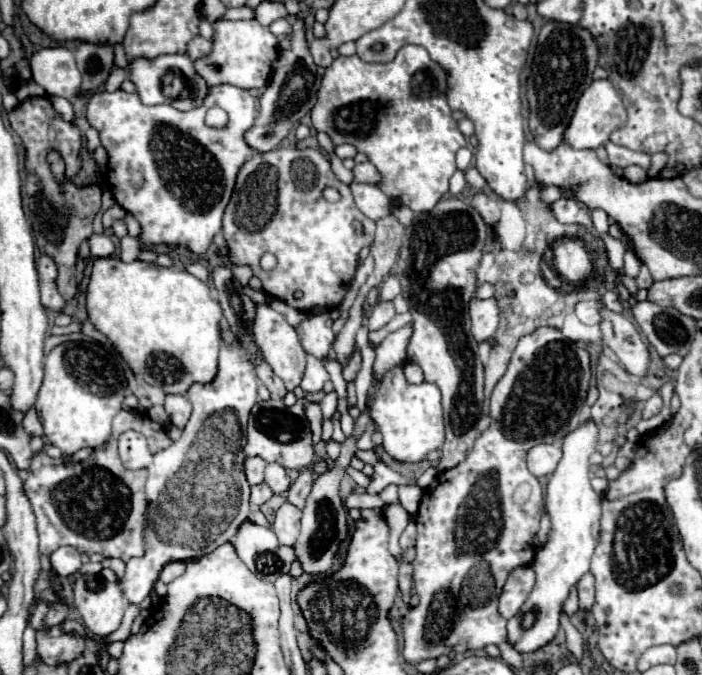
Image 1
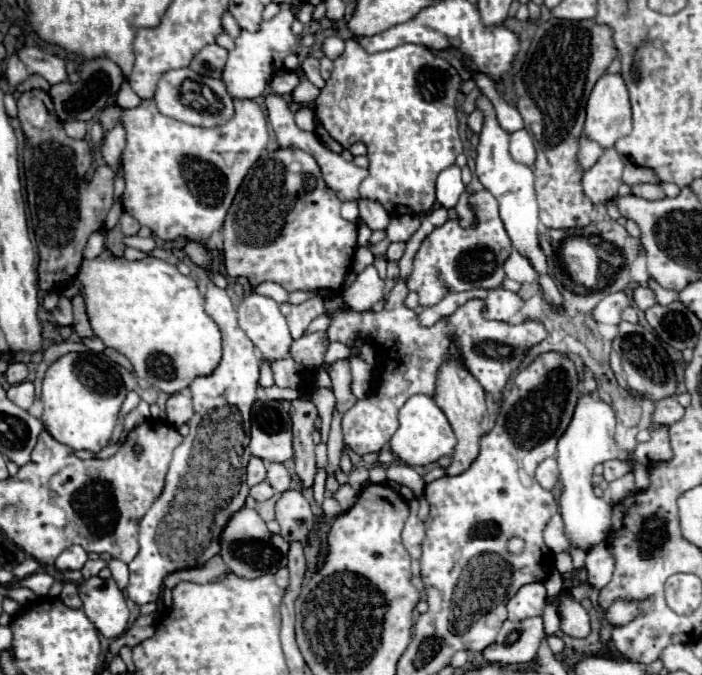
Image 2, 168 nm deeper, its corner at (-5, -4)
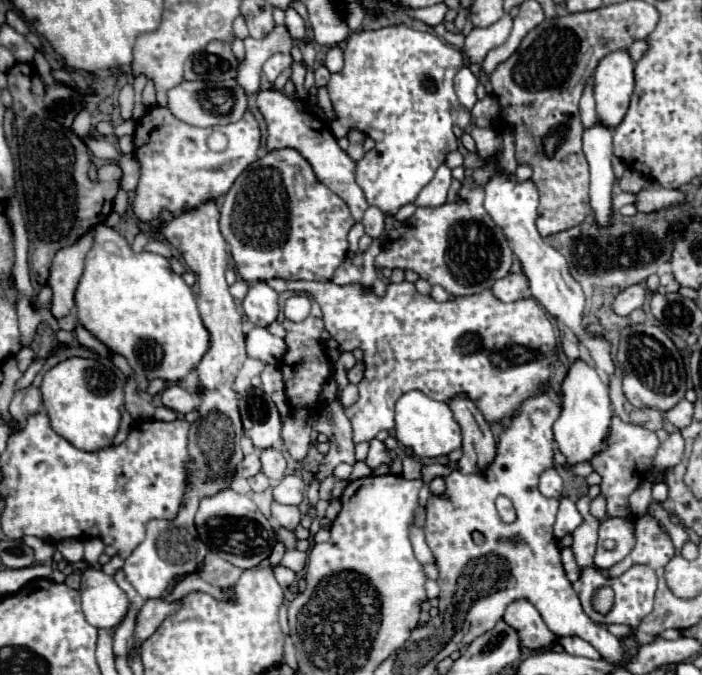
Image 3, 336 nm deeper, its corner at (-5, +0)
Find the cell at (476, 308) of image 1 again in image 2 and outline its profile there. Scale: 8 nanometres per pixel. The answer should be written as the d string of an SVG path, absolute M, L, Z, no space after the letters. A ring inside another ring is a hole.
M490 289L488 297L484 299L484 317L490 321L504 321L510 323L518 315L522 307L522 299L504 289Z

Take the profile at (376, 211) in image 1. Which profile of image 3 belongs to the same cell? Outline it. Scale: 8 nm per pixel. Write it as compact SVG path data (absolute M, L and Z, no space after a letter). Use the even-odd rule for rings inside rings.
M368 207L362 217L362 225L366 235L378 239L384 233L384 213L378 207Z

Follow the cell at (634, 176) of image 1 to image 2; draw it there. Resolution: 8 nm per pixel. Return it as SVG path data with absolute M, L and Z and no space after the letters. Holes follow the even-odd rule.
M638 183L632 185L632 193L644 199L662 199L664 191L660 189L660 185L650 185L650 183Z

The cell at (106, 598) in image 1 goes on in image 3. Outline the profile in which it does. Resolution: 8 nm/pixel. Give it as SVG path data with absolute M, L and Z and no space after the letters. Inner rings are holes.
M88 567L82 571L82 613L94 627L114 629L128 611L128 595L116 585L112 575Z

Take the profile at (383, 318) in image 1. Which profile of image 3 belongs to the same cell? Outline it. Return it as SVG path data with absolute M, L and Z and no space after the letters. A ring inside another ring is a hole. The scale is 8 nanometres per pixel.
M270 279L268 285L272 289L276 289L278 293L282 291L306 291L310 293L322 307L322 317L324 317L324 325L326 325L326 331L330 333L330 337L334 341L338 341L338 345L341 351L353 351L354 349L362 349L364 351L364 379L358 383L358 389L360 389L360 399L350 405L346 409L346 417L350 419L352 423L352 429L354 429L354 443L362 443L362 441L370 441L376 437L378 431L382 429L388 429L392 431L394 429L394 405L398 401L398 397L402 397L404 393L412 391L412 389L418 389L422 393L426 393L428 397L436 399L436 401L450 401L454 397L468 397L472 401L478 401L478 409L480 413L484 415L484 419L488 423L494 423L494 421L502 421L504 417L514 417L518 413L518 407L524 399L532 397L532 395L538 395L540 393L540 387L544 387L550 379L550 371L552 371L552 365L556 363L556 335L554 335L554 327L548 319L548 313L544 311L544 307L540 307L540 303L536 303L536 299L528 297L528 299L520 299L520 301L512 301L512 303L504 303L500 299L496 299L492 295L490 289L484 289L482 293L476 293L476 295L470 295L470 297L456 297L456 299L450 299L446 303L438 303L434 301L430 295L422 295L416 291L414 283L408 283L408 281L402 281L402 283L388 283L386 287L386 293L382 297L378 297L374 291L368 291L364 285L360 283L348 283L348 285L336 285L332 281L284 281L284 279Z

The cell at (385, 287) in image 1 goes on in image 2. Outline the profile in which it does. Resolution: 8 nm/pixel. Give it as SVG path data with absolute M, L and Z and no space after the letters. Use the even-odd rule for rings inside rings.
M482 191L482 219L478 221L478 225L462 229L458 221L448 221L442 227L434 229L414 255L414 269L412 275L406 279L406 285L410 291L420 295L422 307L436 305L446 293L452 291L500 287L504 277L502 263L506 261L510 251L512 241L508 239L508 233L500 219L498 203L492 193Z

